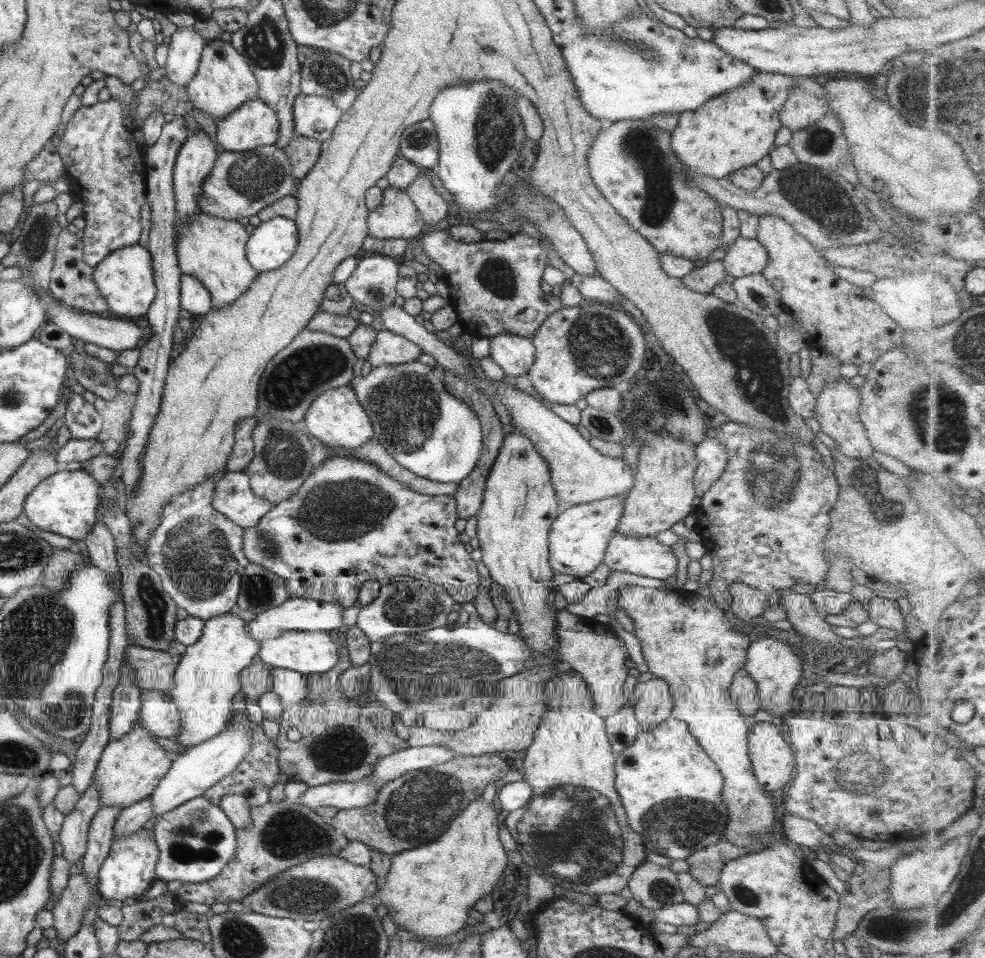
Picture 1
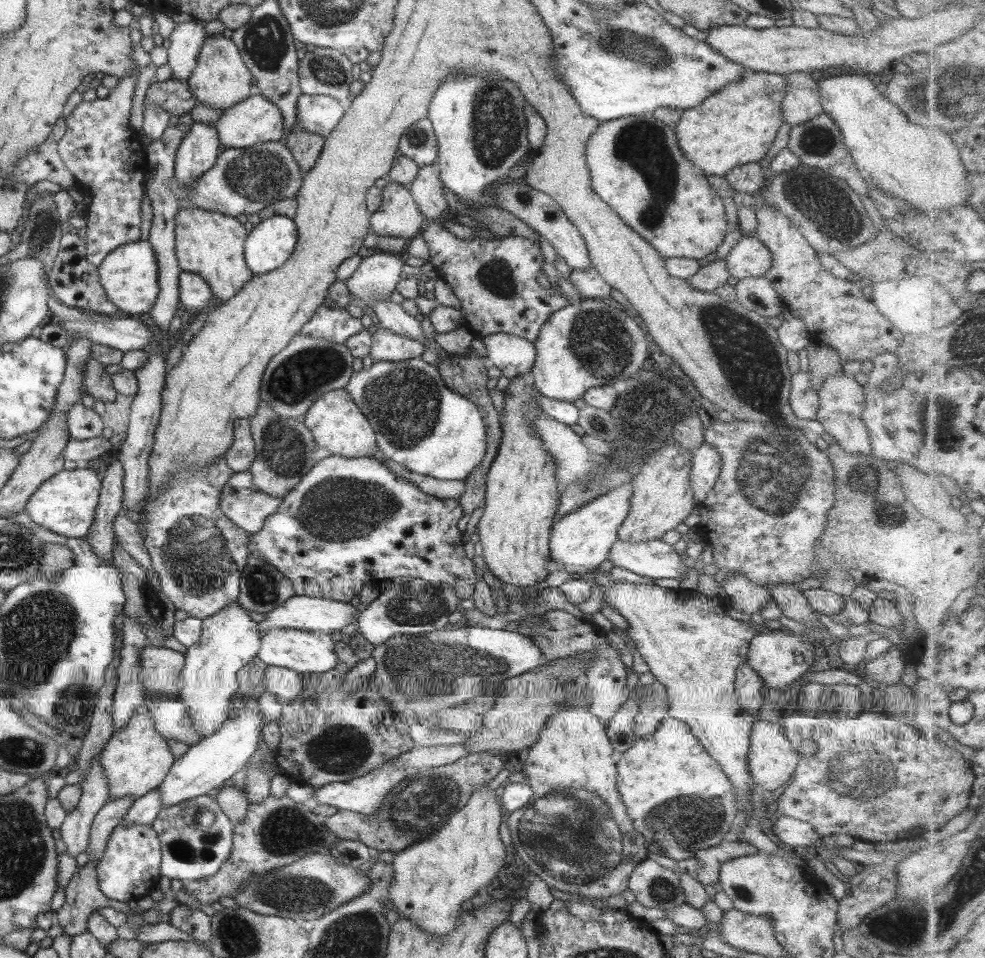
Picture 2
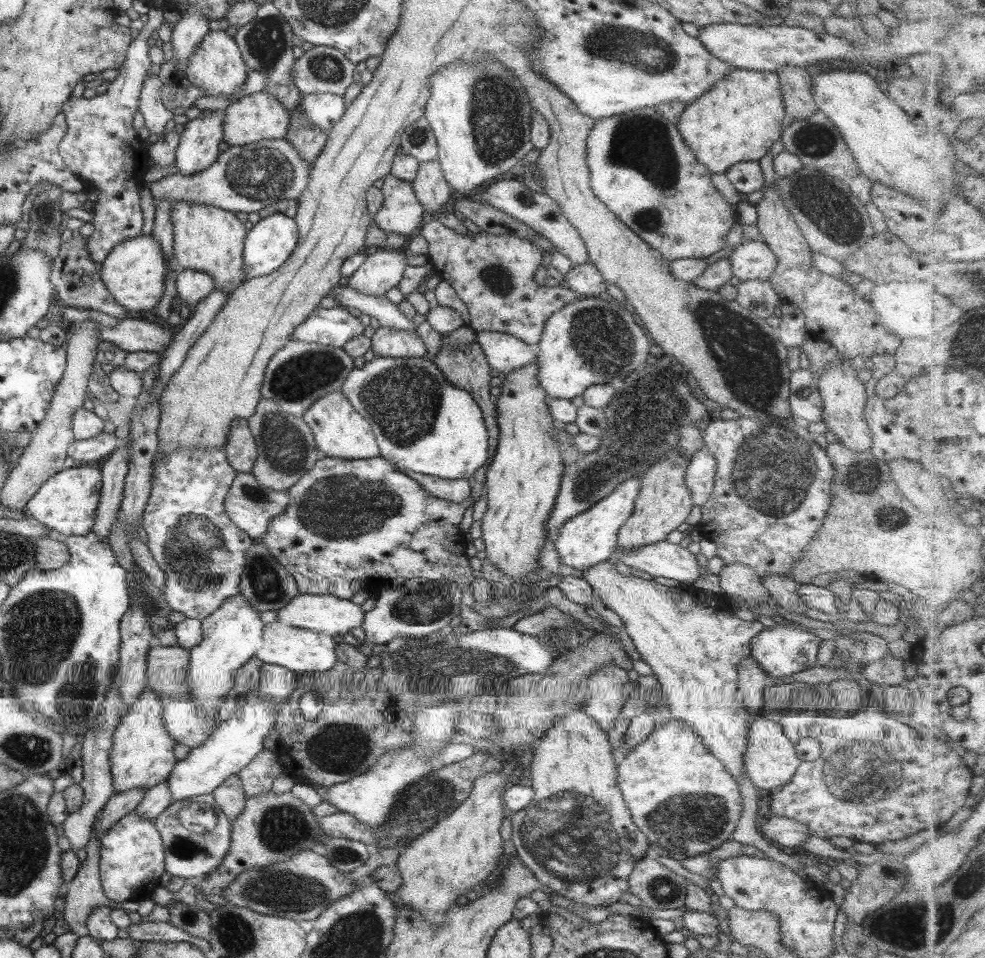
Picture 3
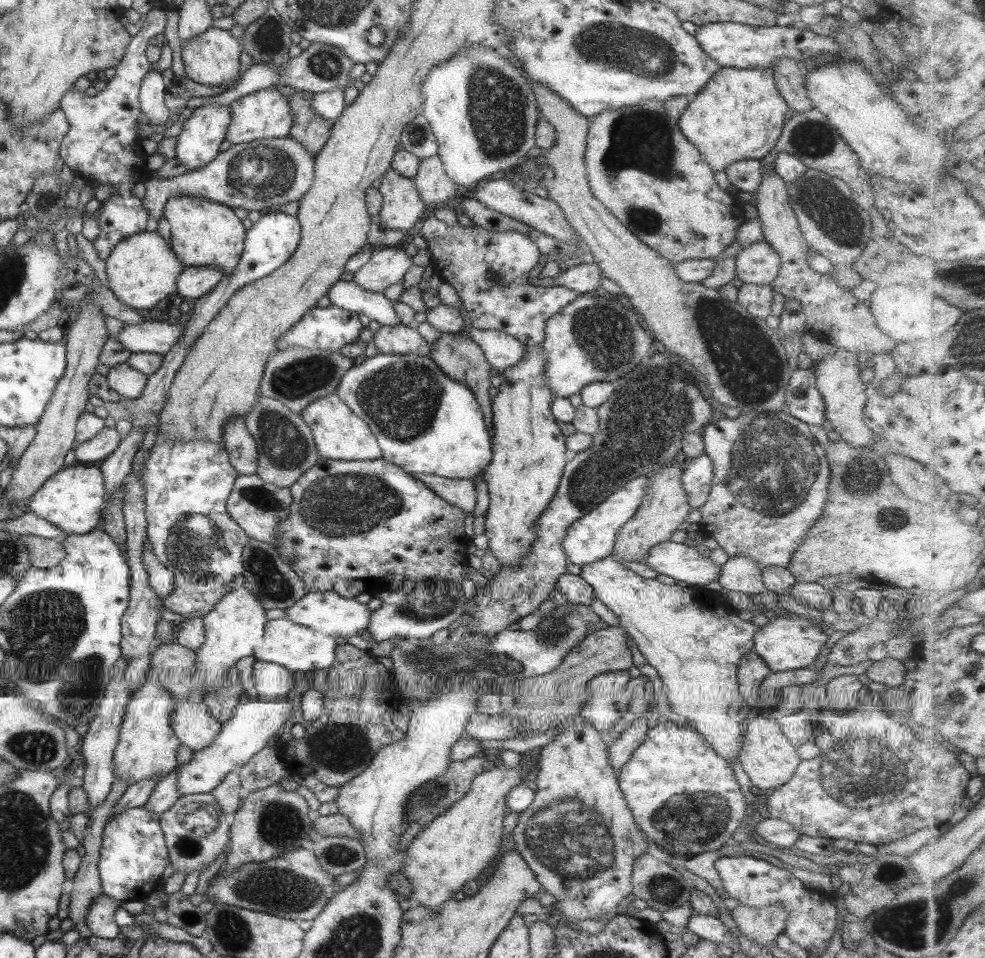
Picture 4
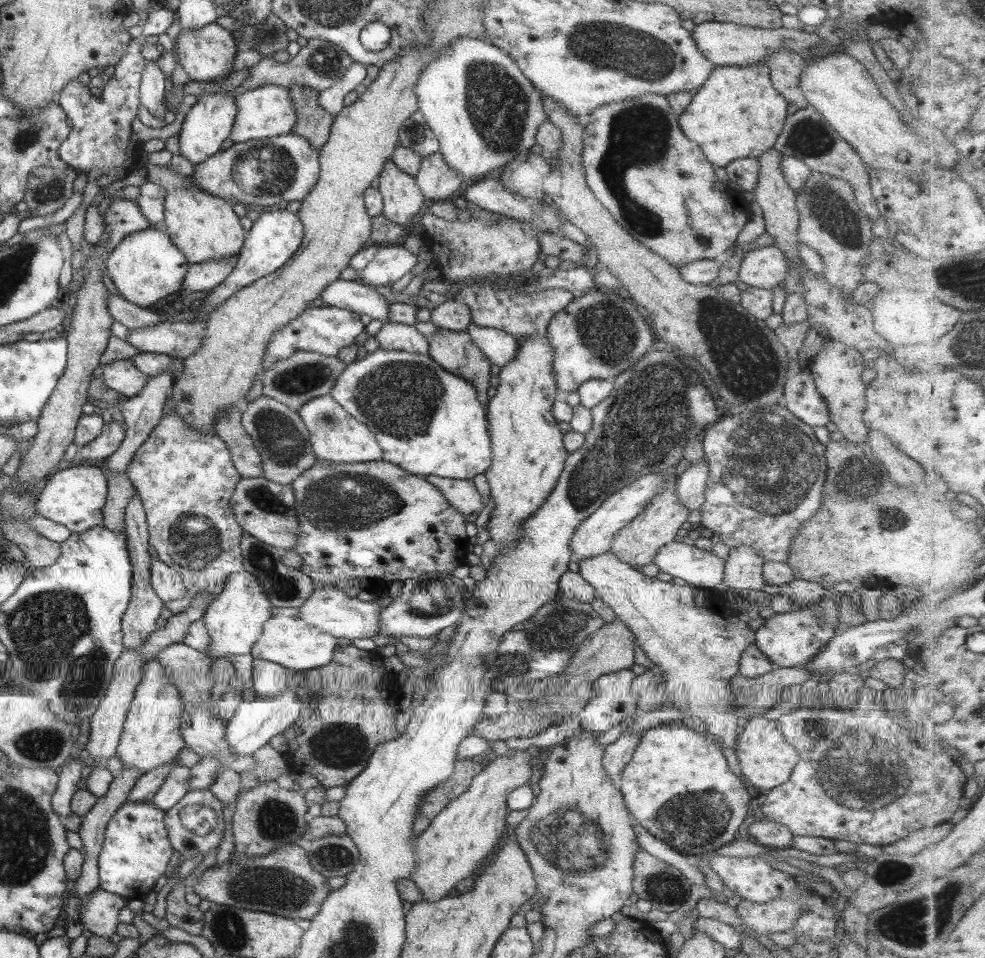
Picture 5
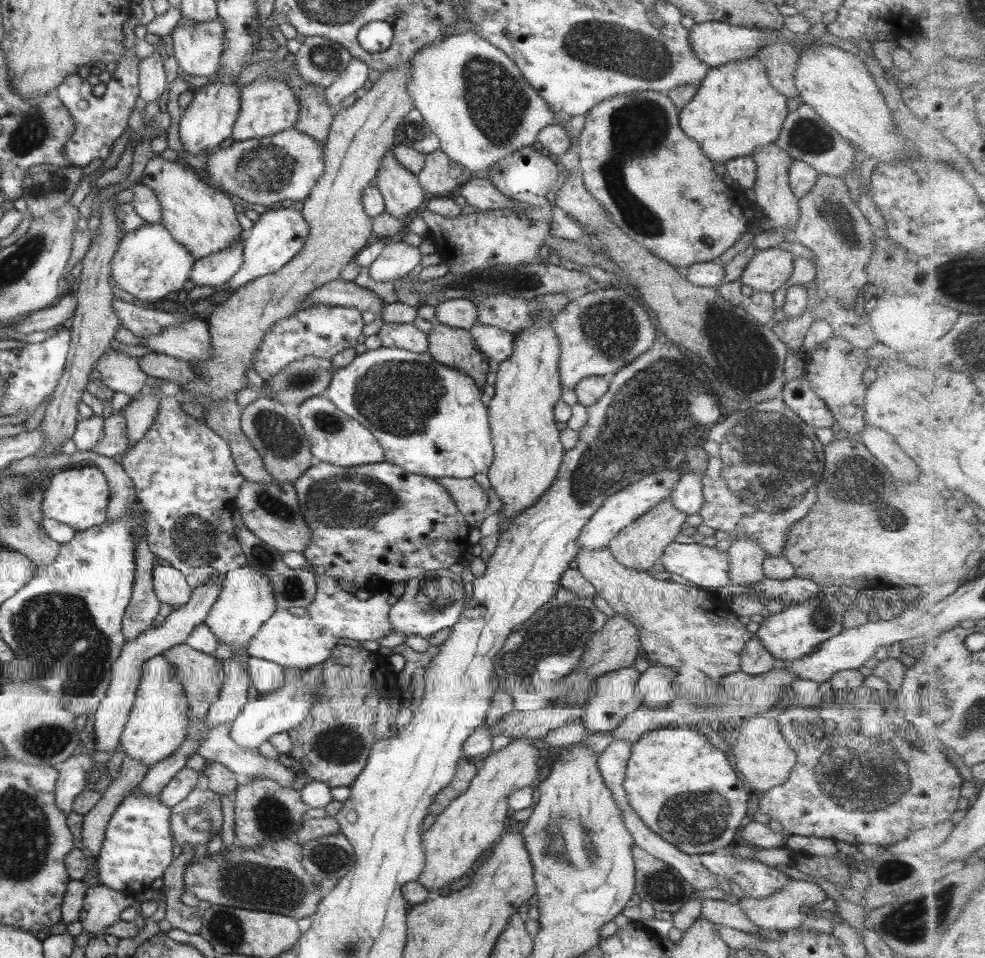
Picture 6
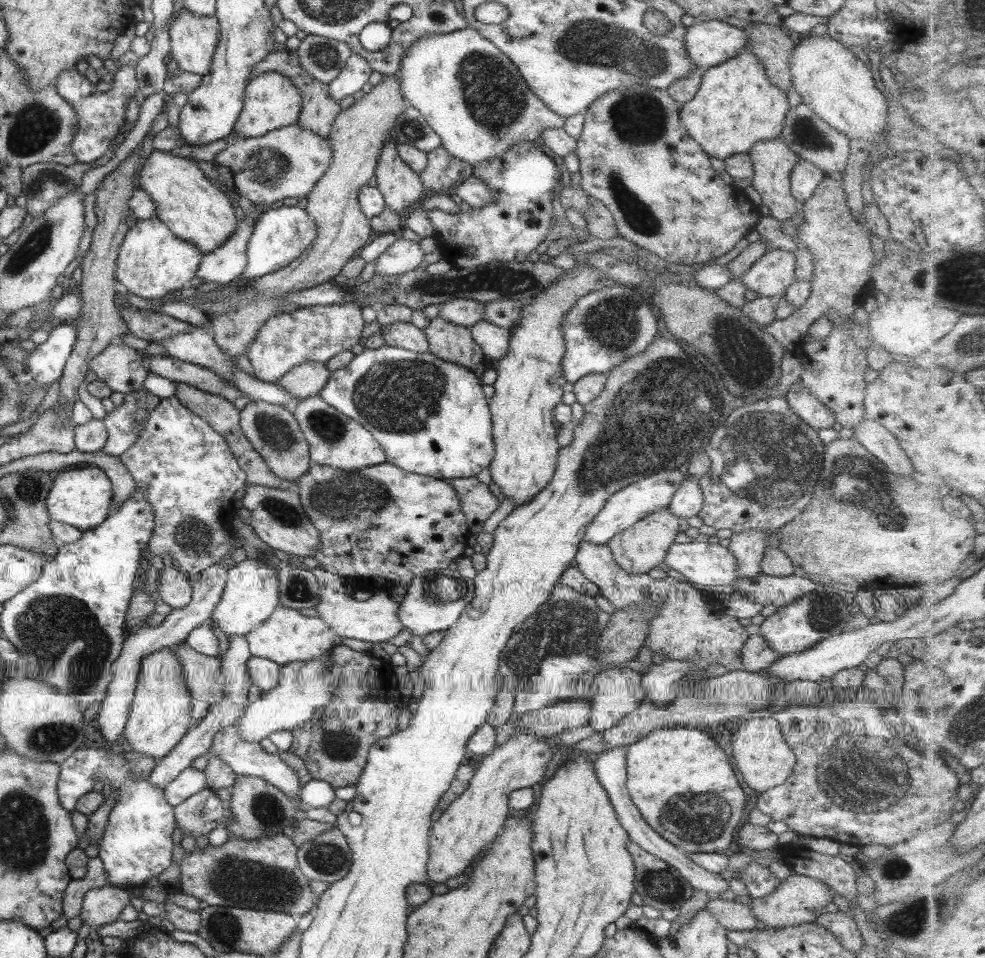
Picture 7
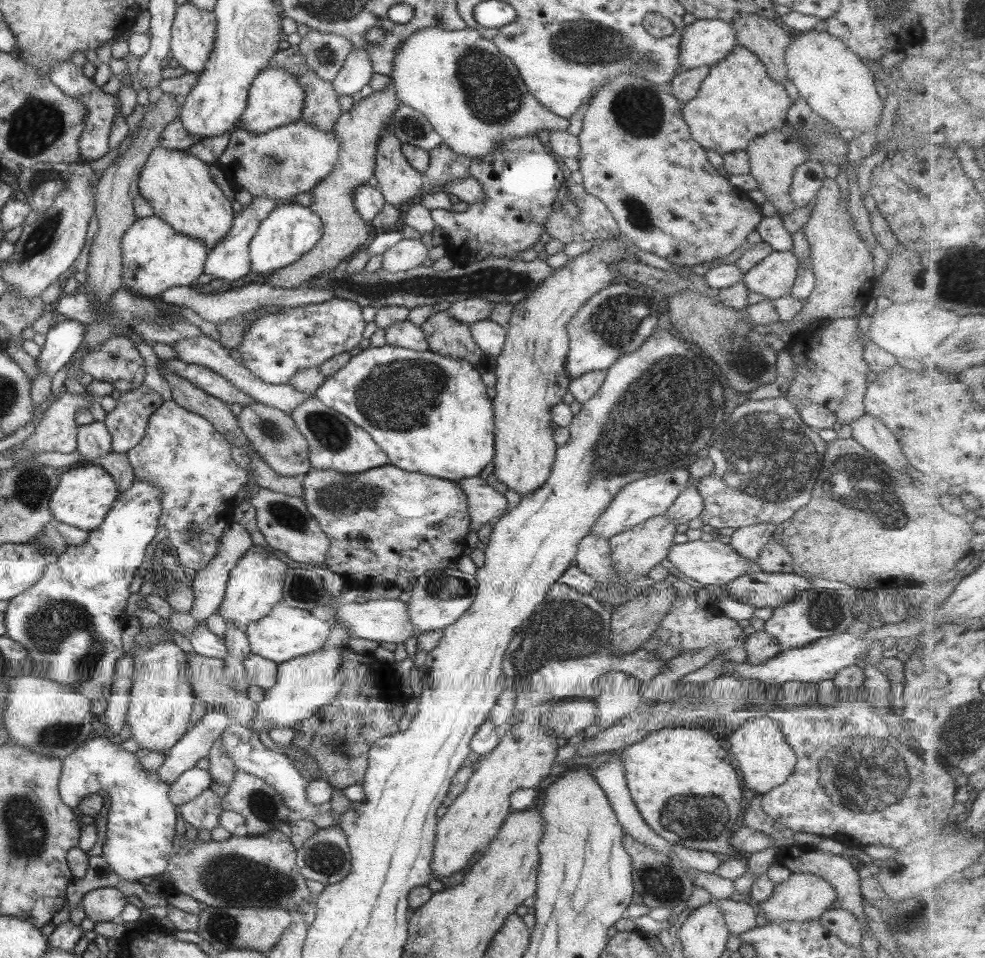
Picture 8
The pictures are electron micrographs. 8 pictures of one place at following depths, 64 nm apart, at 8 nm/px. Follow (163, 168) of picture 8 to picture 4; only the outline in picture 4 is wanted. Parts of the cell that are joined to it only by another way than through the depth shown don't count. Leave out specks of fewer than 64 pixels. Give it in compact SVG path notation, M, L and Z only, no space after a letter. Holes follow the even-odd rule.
M169 198L163 214L169 224L171 250L184 267L210 266L223 277L230 276L243 250L245 228L228 207L203 198Z

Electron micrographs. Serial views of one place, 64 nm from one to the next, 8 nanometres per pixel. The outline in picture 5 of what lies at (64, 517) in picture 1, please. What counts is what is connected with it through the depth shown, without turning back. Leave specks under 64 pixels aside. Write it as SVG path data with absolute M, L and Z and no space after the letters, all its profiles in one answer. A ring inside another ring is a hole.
M85 464L68 466L56 473L53 472L36 489L37 515L65 526L71 533L84 533L89 528L99 526L103 522L102 512L106 501L106 484L107 480L103 471L91 465L88 467Z

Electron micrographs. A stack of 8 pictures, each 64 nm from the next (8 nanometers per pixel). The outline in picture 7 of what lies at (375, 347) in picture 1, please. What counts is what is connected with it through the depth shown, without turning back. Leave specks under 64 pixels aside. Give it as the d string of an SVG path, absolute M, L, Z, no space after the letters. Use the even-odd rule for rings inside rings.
M392 322L379 330L387 346L401 347L405 350L422 353L428 350L428 342L422 330L410 322Z

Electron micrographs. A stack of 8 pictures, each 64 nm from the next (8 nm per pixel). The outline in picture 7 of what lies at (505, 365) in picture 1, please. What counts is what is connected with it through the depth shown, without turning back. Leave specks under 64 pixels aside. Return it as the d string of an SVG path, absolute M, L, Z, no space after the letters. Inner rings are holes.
M483 320L468 327L472 339L481 347L487 360L499 360L505 356L510 331L508 329L489 324Z

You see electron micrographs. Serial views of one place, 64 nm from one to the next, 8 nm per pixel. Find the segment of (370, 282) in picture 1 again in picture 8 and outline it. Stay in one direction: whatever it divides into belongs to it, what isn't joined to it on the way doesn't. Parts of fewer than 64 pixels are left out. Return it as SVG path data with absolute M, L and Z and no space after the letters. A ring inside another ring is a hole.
M404 239L381 253L381 271L391 275L402 275L416 268L425 260L428 250L420 239Z

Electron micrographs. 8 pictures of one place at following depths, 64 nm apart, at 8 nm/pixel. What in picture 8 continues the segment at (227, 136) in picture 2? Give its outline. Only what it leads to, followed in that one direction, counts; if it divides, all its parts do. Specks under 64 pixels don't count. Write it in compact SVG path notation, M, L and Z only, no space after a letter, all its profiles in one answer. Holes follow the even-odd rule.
M267 66L251 81L247 91L247 106L238 118L236 128L250 134L262 134L266 130L295 122L301 116L304 96L303 89L297 84L297 78L293 74L279 66Z

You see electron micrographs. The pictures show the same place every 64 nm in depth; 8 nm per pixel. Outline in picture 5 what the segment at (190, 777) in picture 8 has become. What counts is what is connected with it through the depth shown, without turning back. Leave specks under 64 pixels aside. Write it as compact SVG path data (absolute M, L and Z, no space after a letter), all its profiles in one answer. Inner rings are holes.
M174 766L165 777L163 784L159 785L157 793L150 798L151 804L157 806L159 810L169 810L189 791L187 779L189 779L189 769L183 766Z

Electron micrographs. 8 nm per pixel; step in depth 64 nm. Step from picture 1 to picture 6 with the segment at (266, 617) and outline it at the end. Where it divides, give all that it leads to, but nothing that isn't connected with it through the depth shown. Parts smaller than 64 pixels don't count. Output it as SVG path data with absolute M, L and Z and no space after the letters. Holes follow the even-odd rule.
M315 574L315 597L306 606L307 617L321 627L325 632L337 638L348 638L354 641L377 641L385 637L389 631L390 623L387 614L391 606L387 603L388 591L381 591L366 600L358 600L354 595L345 592L335 578L325 574Z

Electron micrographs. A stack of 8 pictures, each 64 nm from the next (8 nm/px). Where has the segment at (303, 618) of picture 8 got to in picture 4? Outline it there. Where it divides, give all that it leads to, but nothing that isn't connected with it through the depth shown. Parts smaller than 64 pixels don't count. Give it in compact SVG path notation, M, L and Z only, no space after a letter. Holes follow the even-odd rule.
M284 618L267 621L264 625L262 643L255 647L252 653L254 661L269 662L285 668L291 674L307 673L308 671L321 671L331 667L334 662L336 648L335 637L320 635L308 627L291 623Z

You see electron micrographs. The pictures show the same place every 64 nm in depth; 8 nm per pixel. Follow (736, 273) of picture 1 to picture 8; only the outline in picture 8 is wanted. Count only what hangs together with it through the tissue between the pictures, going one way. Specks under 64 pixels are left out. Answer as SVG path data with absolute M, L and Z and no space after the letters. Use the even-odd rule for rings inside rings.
M771 251L742 276L742 282L749 292L757 293L764 299L778 299L786 297L791 291L796 270L798 266L797 257L791 251Z

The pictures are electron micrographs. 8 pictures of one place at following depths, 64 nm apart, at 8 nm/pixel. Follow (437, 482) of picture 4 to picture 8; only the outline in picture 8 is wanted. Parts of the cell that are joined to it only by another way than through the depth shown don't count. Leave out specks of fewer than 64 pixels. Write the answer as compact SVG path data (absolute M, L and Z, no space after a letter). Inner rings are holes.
M477 477L456 480L457 485L467 498L469 530L477 532L491 518L499 518L507 507L503 494L489 486L485 480Z

